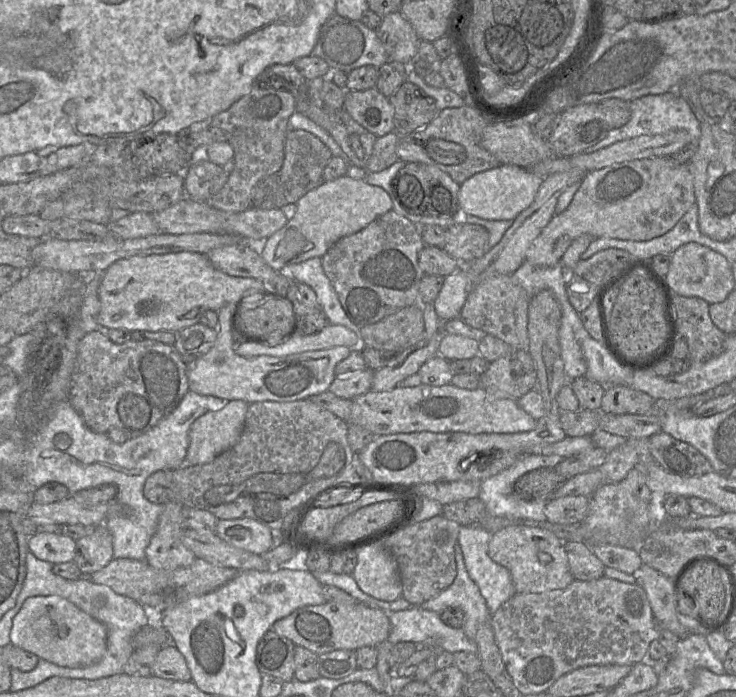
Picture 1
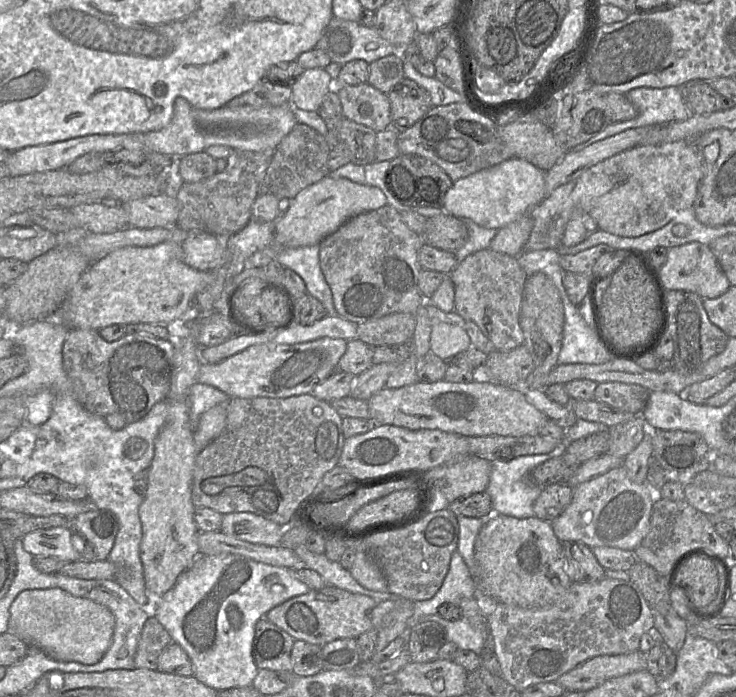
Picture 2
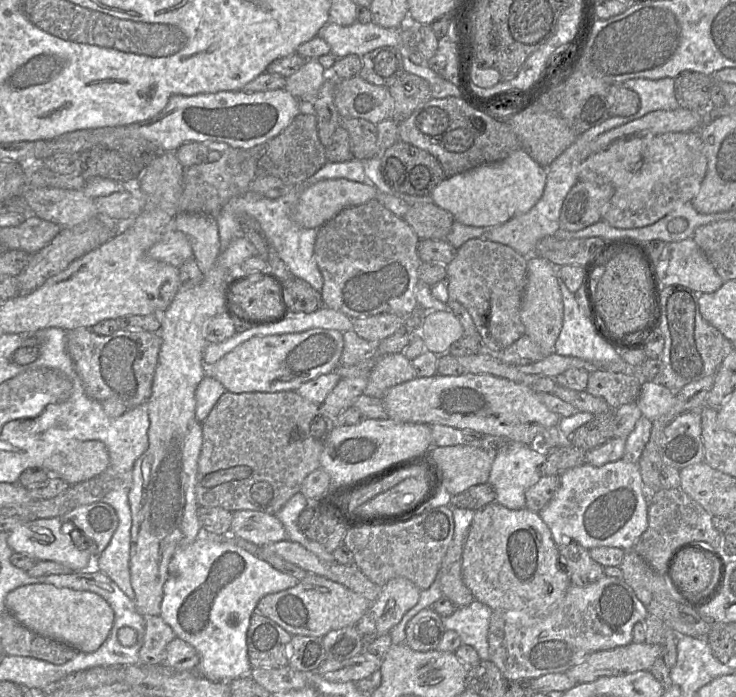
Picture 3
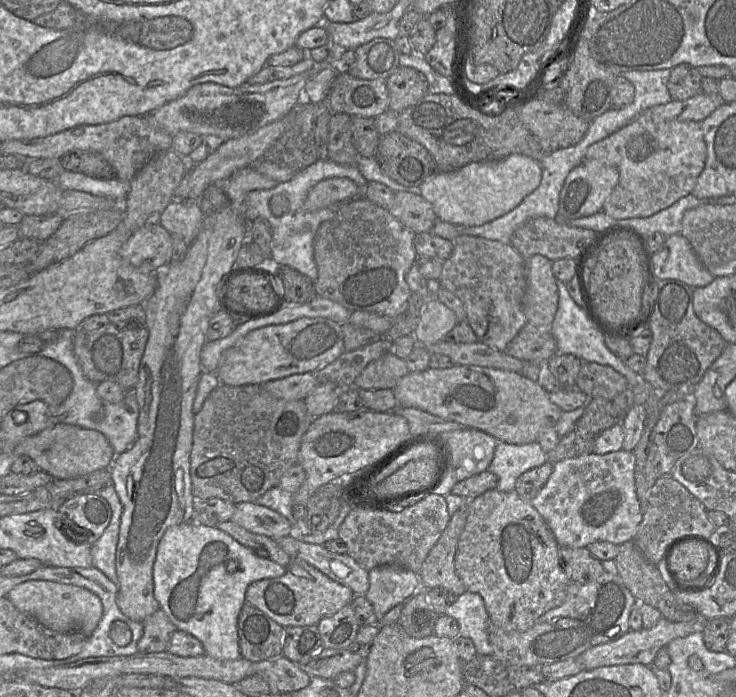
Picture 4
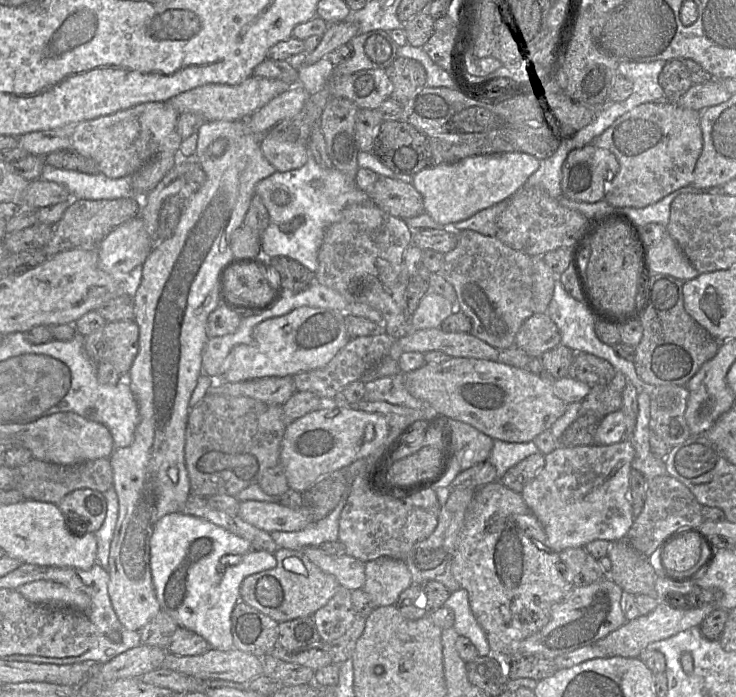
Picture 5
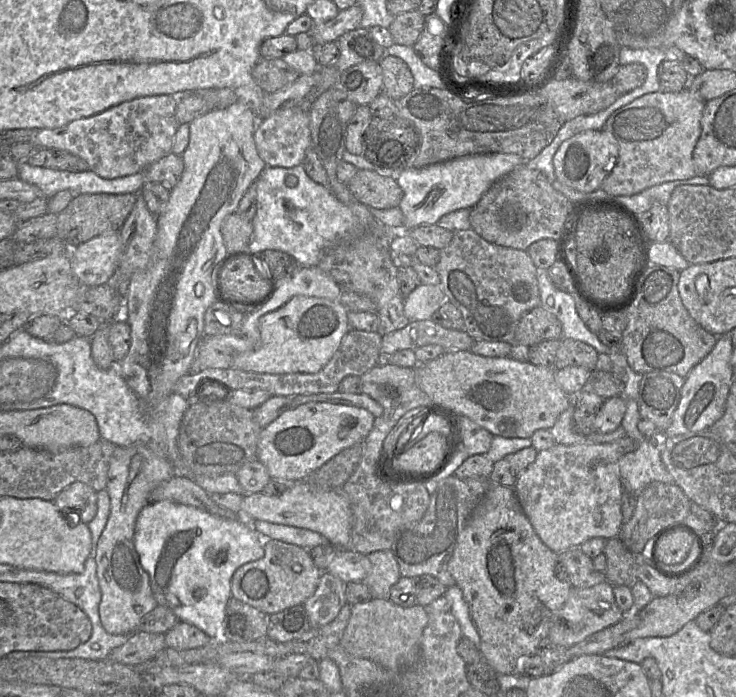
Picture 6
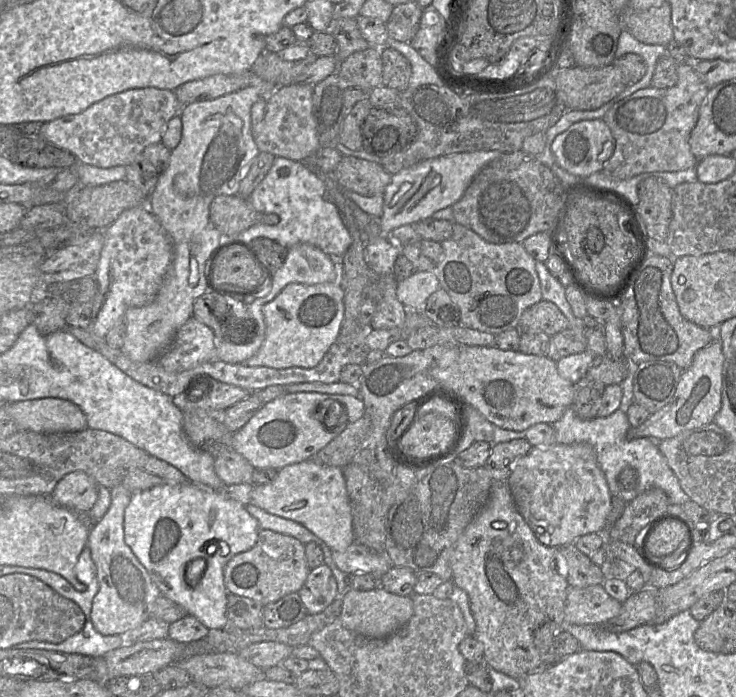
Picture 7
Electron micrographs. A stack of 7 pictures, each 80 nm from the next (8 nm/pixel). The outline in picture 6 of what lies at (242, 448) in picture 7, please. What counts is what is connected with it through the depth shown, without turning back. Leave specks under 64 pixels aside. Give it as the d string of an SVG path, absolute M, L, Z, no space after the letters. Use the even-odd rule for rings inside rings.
M308 402L286 409L270 424L263 427L257 443L257 460L268 470L271 478L294 482L306 480L310 474L342 450L363 443L373 428L375 416L368 410L352 405L331 402Z

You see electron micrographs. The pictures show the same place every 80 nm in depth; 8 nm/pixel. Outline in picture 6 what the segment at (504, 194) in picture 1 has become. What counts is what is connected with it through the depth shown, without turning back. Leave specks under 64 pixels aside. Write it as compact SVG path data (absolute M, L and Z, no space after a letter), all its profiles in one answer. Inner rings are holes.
M483 153L458 157L426 167L404 169L396 180L403 192L398 205L403 214L402 227L412 230L420 225L437 224L447 213L472 209L497 180L525 163L527 161L516 154Z

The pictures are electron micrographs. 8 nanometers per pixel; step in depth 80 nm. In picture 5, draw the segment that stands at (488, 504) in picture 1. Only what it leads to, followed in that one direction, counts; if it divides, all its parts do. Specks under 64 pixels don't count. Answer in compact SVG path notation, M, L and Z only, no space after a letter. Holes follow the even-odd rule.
M496 439L488 461L495 467L497 479L500 479L510 467L538 452L539 449L533 441L516 443Z

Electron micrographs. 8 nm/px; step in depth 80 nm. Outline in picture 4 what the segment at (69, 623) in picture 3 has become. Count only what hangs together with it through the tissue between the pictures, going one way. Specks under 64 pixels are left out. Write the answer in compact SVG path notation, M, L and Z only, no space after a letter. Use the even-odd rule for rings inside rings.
M27 581L14 587L7 595L21 612L35 617L47 628L61 633L79 630L90 636L103 616L100 598L89 590L53 581Z

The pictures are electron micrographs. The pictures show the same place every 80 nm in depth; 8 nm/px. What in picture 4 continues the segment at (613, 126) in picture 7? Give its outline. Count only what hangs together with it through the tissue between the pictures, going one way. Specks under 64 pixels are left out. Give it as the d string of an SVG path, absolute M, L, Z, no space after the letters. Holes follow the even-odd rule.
M640 115L589 146L584 161L599 160L617 168L619 179L603 211L613 219L622 220L652 216L691 194L706 157L701 122L653 120L649 115Z

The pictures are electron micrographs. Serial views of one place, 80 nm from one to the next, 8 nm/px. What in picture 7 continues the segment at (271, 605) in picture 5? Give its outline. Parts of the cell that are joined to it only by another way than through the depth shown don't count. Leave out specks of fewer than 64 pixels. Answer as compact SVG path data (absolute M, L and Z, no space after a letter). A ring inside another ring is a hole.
M260 529L256 544L228 561L224 568L224 582L228 593L250 598L264 606L289 593L298 593L310 570L305 546L299 540L272 530Z

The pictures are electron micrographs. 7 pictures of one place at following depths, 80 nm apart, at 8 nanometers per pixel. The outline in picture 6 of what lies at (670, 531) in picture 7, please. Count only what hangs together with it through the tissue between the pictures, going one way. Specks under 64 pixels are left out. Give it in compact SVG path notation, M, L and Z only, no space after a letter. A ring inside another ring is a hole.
M674 531L661 536L654 544L654 550L658 559L665 566L670 566L683 563L689 556L694 545L696 546L697 555L697 544L692 535L685 531Z

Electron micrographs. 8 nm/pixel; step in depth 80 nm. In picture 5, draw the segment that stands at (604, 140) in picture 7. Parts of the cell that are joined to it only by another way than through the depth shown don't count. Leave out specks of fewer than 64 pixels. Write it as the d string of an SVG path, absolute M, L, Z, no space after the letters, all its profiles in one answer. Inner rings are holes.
M592 144L574 149L562 167L562 194L581 202L600 201L618 170L618 160L609 150Z

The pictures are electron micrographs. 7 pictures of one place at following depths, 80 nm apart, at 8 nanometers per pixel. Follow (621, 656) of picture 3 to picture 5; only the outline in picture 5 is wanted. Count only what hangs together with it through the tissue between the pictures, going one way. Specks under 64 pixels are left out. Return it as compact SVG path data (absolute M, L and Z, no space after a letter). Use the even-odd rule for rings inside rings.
M658 602L652 612L647 615L640 615L634 620L626 620L624 625L594 645L602 649L607 657L639 658L649 644L665 640L692 627L699 627L715 607L714 602L709 602L695 608L681 609L668 603Z

